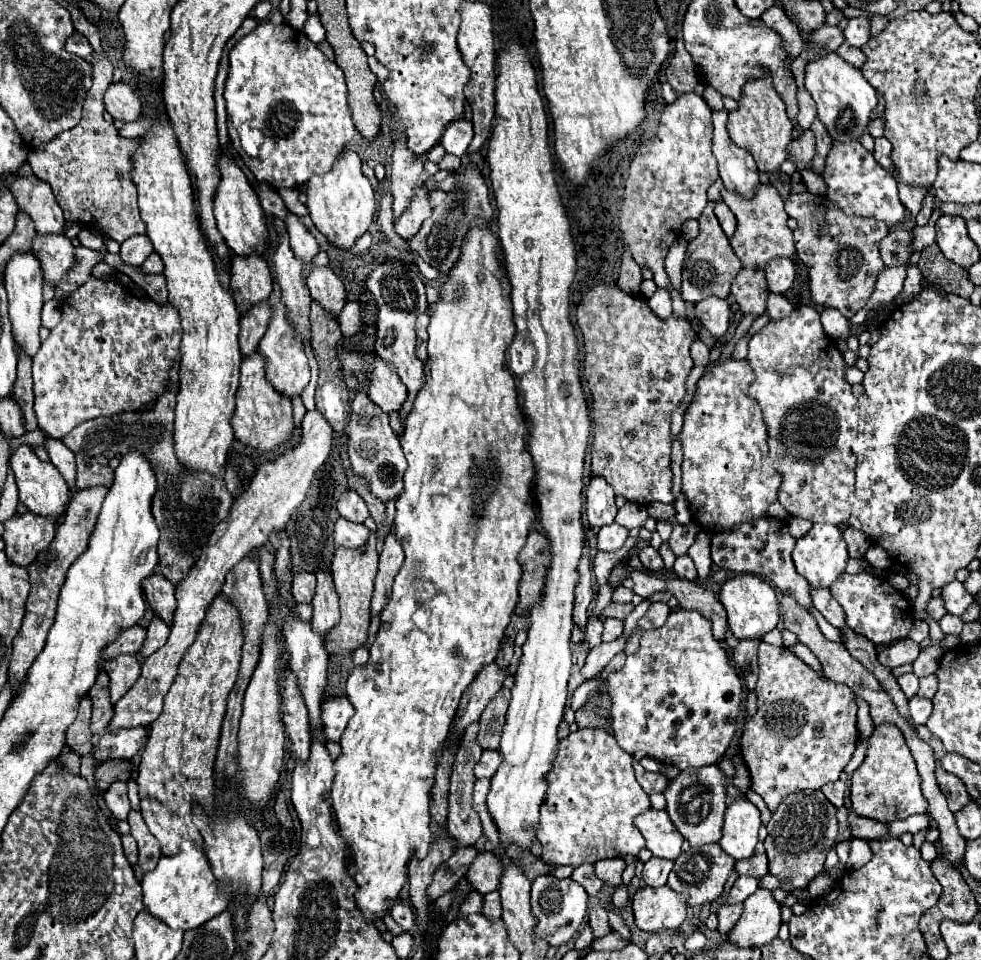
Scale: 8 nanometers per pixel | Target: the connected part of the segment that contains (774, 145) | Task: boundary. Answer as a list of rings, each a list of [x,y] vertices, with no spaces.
[[[760,78],[746,84],[742,98],[738,100],[738,112],[728,114],[728,134],[736,146],[746,148],[760,172],[776,172],[784,160],[788,160],[788,146],[792,144],[794,124],[786,116],[782,98],[776,94],[770,78]]]

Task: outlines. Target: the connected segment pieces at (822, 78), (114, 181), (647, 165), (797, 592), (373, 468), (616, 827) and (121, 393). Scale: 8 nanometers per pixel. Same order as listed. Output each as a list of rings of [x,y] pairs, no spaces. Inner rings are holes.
[[[830,52],[828,56],[822,56],[822,58],[808,64],[808,68],[806,68],[806,90],[812,94],[812,98],[818,106],[818,118],[826,126],[826,130],[834,142],[860,140],[860,136],[866,132],[866,128],[872,120],[870,116],[874,114],[874,110],[878,106],[876,90],[862,76],[862,72],[854,70],[854,66],[844,62],[834,52]]]
[[[108,58],[92,60],[94,84],[86,94],[82,120],[76,128],[62,132],[54,142],[42,144],[28,154],[32,172],[46,180],[68,222],[82,222],[104,230],[112,240],[124,242],[130,236],[146,234],[146,224],[138,214],[136,186],[132,182],[132,158],[140,138],[122,138],[118,130],[104,120],[104,92],[112,82],[112,64]]]
[[[680,94],[674,104],[668,104],[656,136],[640,146],[628,172],[620,210],[622,242],[642,268],[652,270],[654,282],[670,292],[673,314],[687,318],[685,302],[670,285],[664,260],[670,246],[680,238],[682,224],[690,218],[700,218],[708,204],[706,192],[718,178],[716,158],[712,154],[712,110],[704,98]]]
[[[762,518],[758,522],[750,522],[740,526],[730,534],[716,534],[712,536],[712,560],[716,566],[732,570],[732,572],[752,572],[774,586],[778,586],[784,594],[790,594],[802,608],[812,608],[810,584],[796,572],[792,564],[792,550],[796,546],[796,538],[788,532],[786,520],[778,518]]]
[[[358,390],[354,400],[350,402],[350,420],[346,426],[346,434],[348,434],[348,456],[354,476],[360,476],[368,484],[370,494],[382,500],[384,504],[400,498],[404,488],[402,476],[406,470],[406,458],[402,454],[398,436],[390,428],[388,414],[378,404],[374,404],[362,390]]]
[[[582,728],[578,732],[572,732],[568,738],[560,740],[560,746],[558,746],[558,754],[554,758],[554,764],[552,764],[552,770],[546,774],[546,780],[548,780],[548,792],[546,792],[546,798],[540,806],[540,820],[538,820],[538,828],[536,828],[536,838],[540,840],[542,844],[542,860],[556,866],[556,864],[562,864],[562,866],[582,866],[582,864],[596,864],[598,860],[610,860],[610,858],[626,858],[626,856],[638,856],[638,852],[642,848],[646,848],[646,840],[644,836],[640,834],[640,830],[636,828],[634,824],[634,818],[646,810],[650,810],[650,798],[648,794],[642,790],[642,786],[638,784],[636,776],[634,776],[634,758],[632,754],[628,754],[626,750],[622,750],[616,742],[614,742],[614,736],[608,732],[608,730],[600,730],[600,728]]]
[[[90,276],[78,290],[74,290],[62,302],[60,324],[50,330],[50,336],[42,342],[38,354],[32,358],[34,366],[34,412],[38,428],[50,438],[62,440],[78,424],[98,418],[112,416],[156,400],[164,386],[170,362],[180,358],[180,318],[174,306],[160,306],[150,298],[136,298],[116,280],[100,280]]]

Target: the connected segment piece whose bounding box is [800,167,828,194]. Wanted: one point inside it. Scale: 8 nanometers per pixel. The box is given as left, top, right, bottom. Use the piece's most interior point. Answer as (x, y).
(815, 184)

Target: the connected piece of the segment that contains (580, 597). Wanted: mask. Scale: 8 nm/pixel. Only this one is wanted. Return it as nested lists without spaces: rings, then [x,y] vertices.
[[[584,542],[584,552],[578,564],[578,584],[576,584],[576,600],[574,600],[574,624],[586,626],[588,606],[592,604],[592,562],[590,562],[590,546]]]

